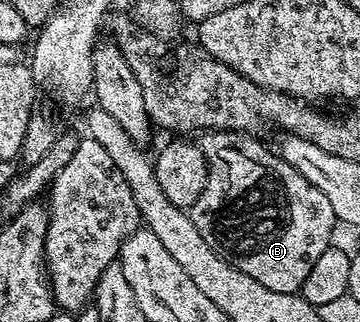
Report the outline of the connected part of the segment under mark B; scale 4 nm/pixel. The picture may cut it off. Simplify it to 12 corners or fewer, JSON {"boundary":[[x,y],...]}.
{"boundary":[[209,131],[210,249],[297,294],[334,209],[251,134]]}

